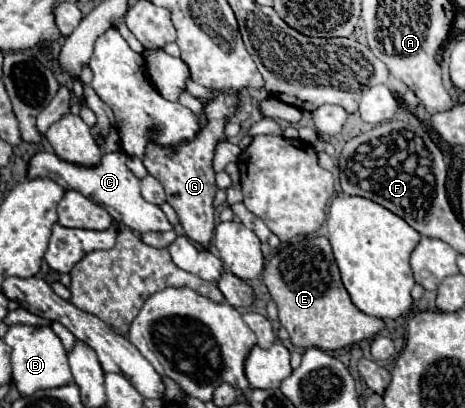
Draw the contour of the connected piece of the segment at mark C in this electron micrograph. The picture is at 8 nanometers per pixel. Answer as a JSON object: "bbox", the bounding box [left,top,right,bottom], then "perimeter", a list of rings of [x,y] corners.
{"bbox":[27,151,173,233],"perimeter":[[[39,151],[29,161],[27,177],[31,177],[31,179],[33,177],[51,177],[63,189],[75,189],[75,191],[83,193],[87,199],[91,199],[97,205],[105,207],[113,219],[121,221],[123,225],[127,225],[135,233],[171,231],[173,225],[167,221],[165,213],[157,205],[147,203],[143,199],[143,195],[141,195],[141,181],[127,169],[125,159],[127,159],[127,155],[123,151],[113,151],[113,153],[103,153],[103,157],[101,157],[101,161],[97,165],[83,167],[83,165],[75,165],[75,163],[63,161],[55,153]]]}

